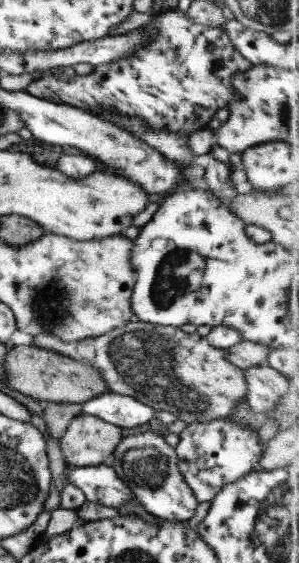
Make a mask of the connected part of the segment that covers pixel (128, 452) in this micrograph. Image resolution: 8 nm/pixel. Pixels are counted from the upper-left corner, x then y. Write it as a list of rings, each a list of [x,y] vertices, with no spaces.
[[[148,430],[133,436],[124,434],[123,437],[111,457],[114,460],[111,468],[120,482],[136,495],[139,504],[152,516],[168,521],[190,520],[199,502],[178,471],[174,448],[168,446],[164,438]]]

